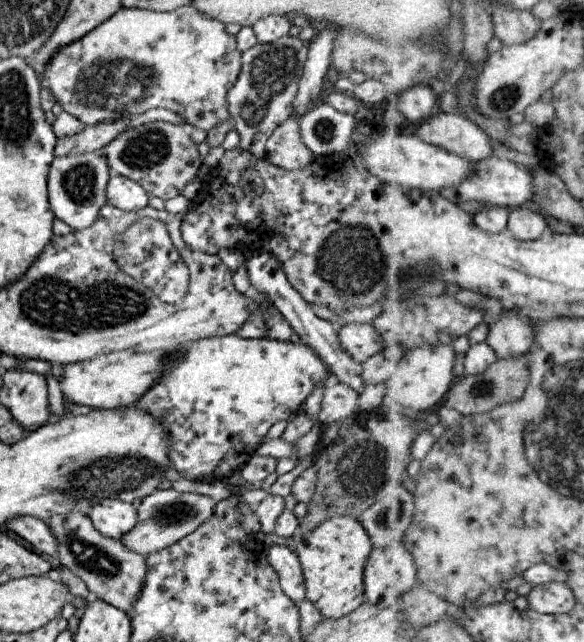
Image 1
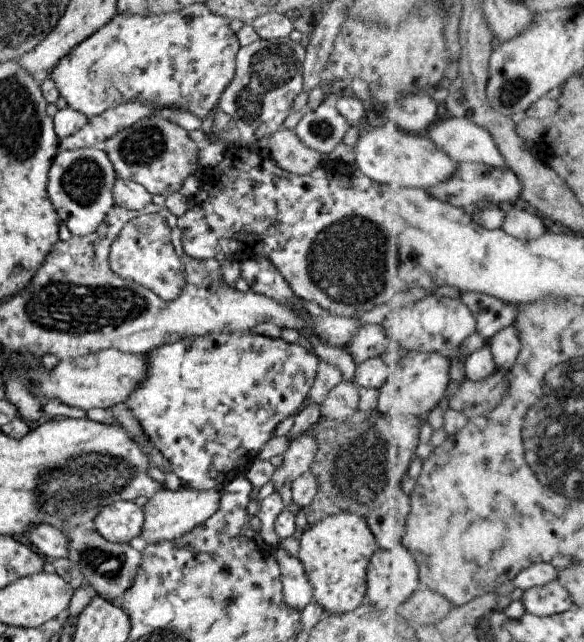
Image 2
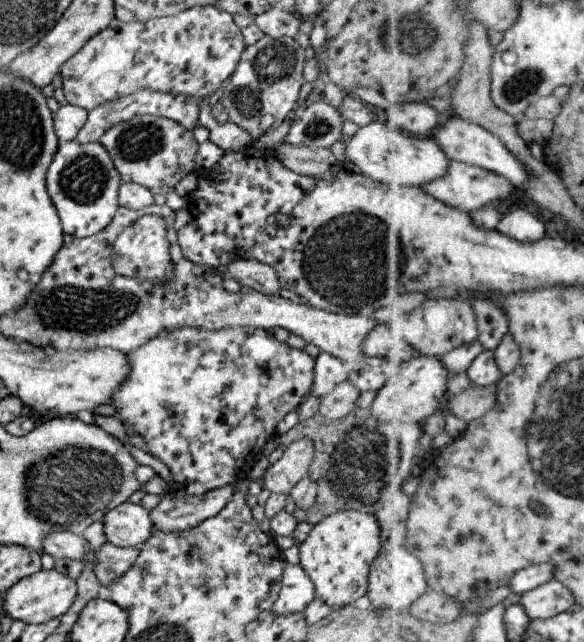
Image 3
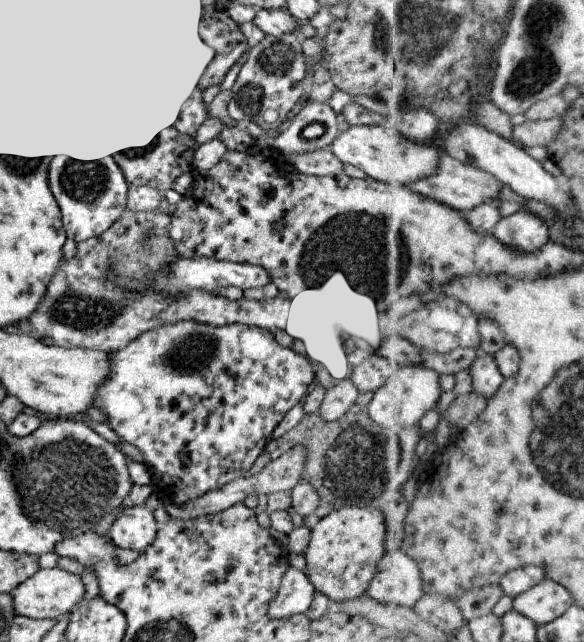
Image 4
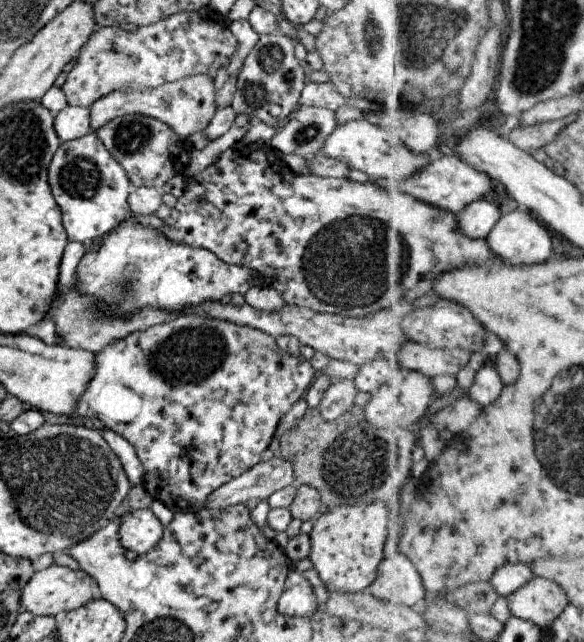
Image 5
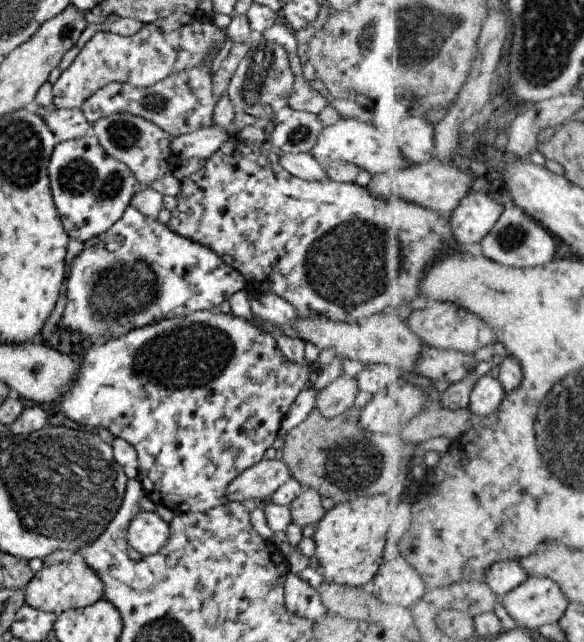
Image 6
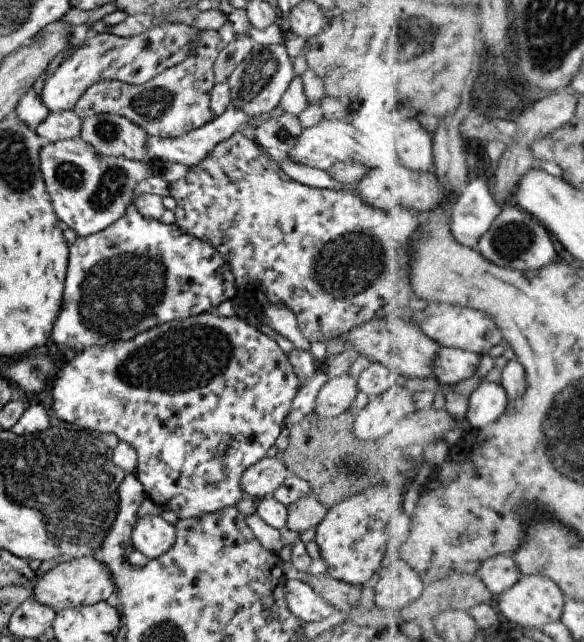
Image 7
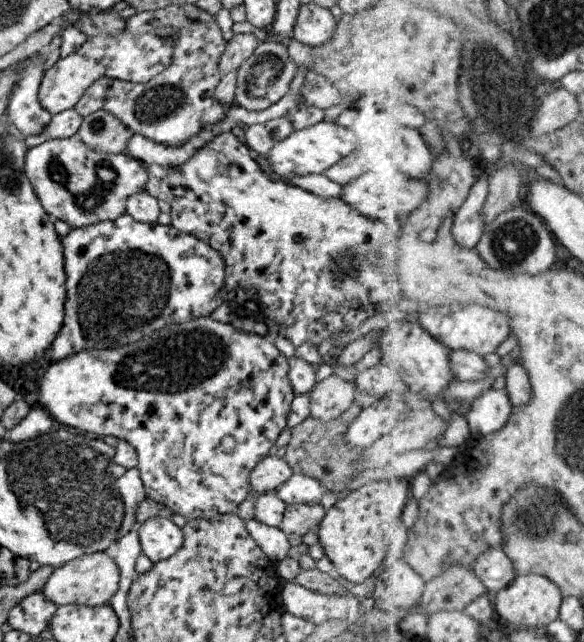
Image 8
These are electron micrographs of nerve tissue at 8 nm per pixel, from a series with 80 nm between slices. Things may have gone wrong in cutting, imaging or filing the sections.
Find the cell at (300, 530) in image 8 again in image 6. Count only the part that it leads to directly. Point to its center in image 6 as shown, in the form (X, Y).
(306, 509)

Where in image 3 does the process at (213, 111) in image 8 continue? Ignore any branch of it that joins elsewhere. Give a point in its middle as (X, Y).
(183, 110)

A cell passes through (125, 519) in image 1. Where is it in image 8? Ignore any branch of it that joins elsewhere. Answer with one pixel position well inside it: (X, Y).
(158, 537)

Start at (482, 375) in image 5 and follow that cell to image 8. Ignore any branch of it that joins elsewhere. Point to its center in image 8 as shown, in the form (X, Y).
(488, 414)

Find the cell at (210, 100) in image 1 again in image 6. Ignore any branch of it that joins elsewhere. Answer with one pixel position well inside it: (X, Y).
(178, 42)

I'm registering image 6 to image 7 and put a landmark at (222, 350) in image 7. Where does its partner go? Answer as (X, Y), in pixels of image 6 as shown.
(222, 350)

